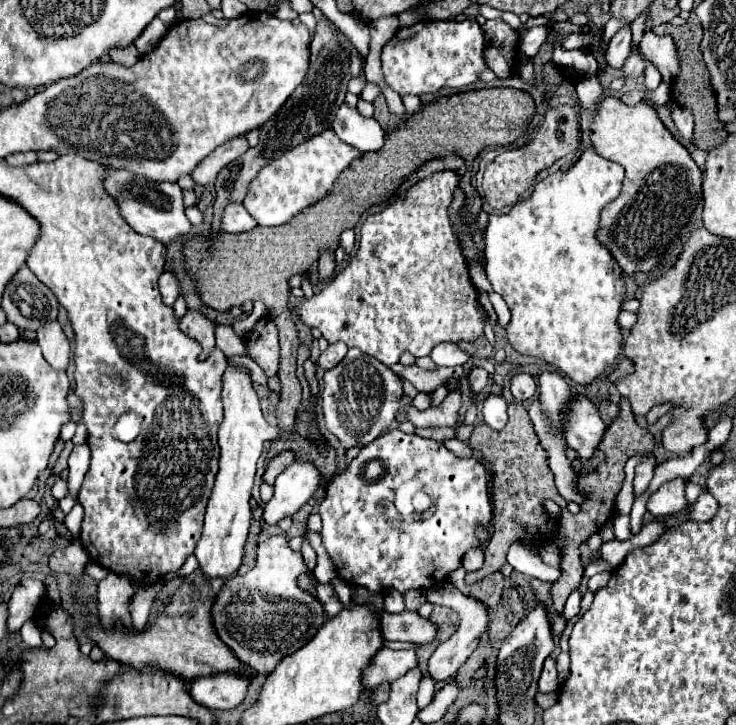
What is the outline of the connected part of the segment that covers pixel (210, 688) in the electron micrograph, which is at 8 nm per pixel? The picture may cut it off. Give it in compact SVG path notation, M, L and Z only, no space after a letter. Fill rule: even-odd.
M217 673L193 679L189 683L189 695L207 709L233 709L243 701L247 687L249 679L243 675Z

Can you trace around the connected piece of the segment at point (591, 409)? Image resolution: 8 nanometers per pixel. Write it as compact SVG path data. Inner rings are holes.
M577 397L577 411L573 411L573 419L569 419L569 431L565 431L567 447L577 453L581 461L587 461L597 451L607 427L601 421L597 407L585 397Z

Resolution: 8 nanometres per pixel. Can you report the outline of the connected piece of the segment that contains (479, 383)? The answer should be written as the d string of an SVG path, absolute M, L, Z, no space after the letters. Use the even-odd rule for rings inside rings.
M473 369L473 371L469 373L469 383L471 383L473 393L479 395L479 393L483 393L483 391L487 389L487 385L489 385L489 373L487 373L485 369ZM483 383L487 383L487 385L483 385Z

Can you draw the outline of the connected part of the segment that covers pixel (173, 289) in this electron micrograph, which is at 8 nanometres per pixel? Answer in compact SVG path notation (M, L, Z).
M169 271L161 275L161 295L163 295L163 303L169 303L169 299L177 297L177 279Z

